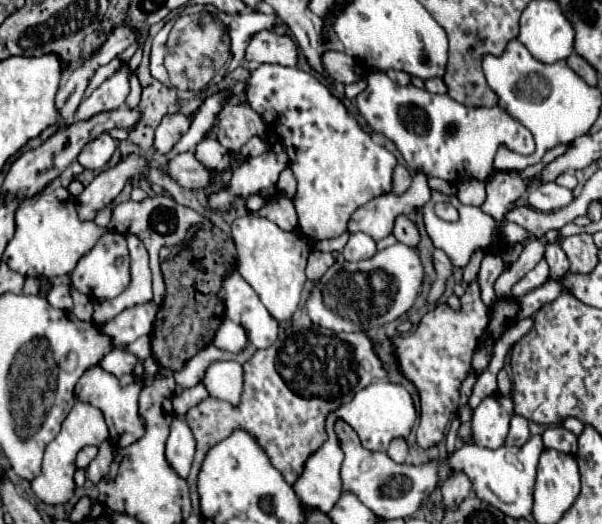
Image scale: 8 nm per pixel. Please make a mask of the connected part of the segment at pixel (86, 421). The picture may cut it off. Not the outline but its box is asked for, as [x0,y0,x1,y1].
[31,401,109,505]

